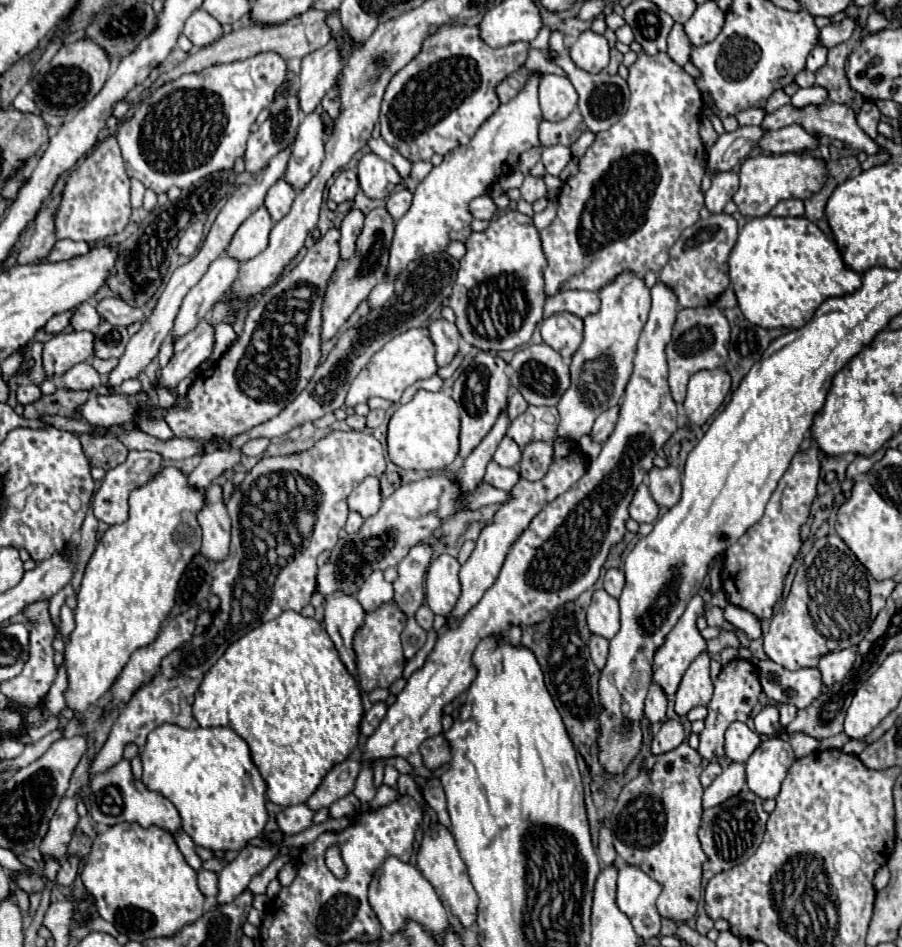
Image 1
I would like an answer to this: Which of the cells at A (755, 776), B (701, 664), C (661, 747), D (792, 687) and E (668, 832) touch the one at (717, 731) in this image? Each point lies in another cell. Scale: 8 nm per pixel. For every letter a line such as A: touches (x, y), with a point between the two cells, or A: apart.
A: apart
B: touches (712, 693)
C: apart
D: touches (758, 678)
E: touches (700, 755)

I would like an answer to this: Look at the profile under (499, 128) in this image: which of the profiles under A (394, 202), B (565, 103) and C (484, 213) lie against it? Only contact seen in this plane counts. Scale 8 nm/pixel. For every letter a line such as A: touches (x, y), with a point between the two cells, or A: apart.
A: touches (408, 207)
B: touches (538, 97)
C: touches (469, 202)

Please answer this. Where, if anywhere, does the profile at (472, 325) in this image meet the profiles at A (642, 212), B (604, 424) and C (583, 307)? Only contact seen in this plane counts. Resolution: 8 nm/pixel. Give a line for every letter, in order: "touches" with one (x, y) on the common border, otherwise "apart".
A: touches (547, 262)
B: apart
C: touches (544, 306)

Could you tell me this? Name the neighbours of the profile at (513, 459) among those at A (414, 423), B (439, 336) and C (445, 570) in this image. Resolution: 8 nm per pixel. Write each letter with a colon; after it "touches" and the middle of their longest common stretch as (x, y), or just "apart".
A: apart
B: apart
C: apart

